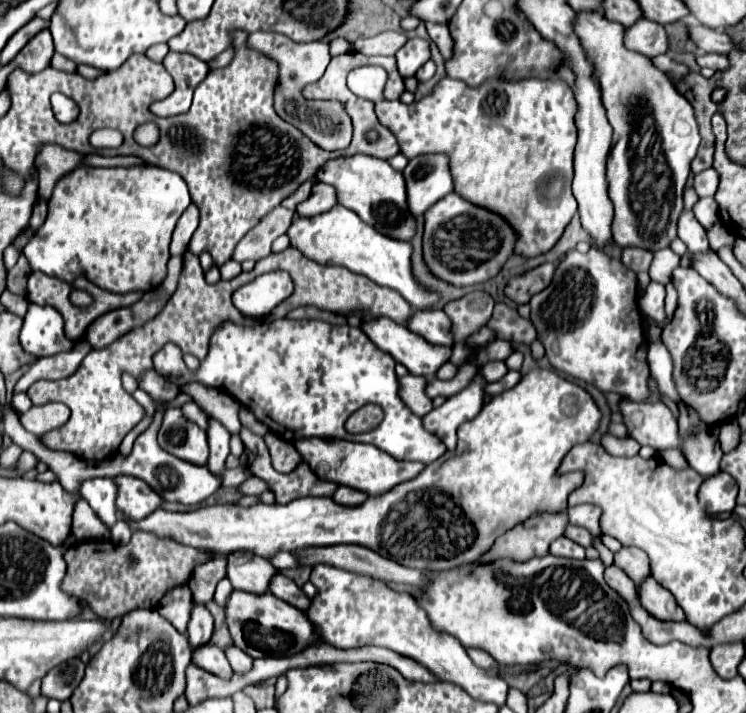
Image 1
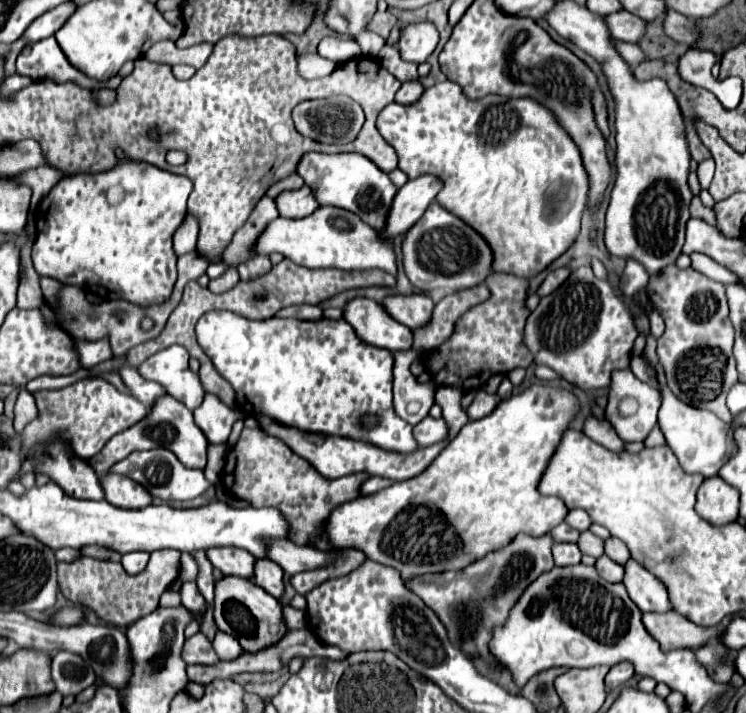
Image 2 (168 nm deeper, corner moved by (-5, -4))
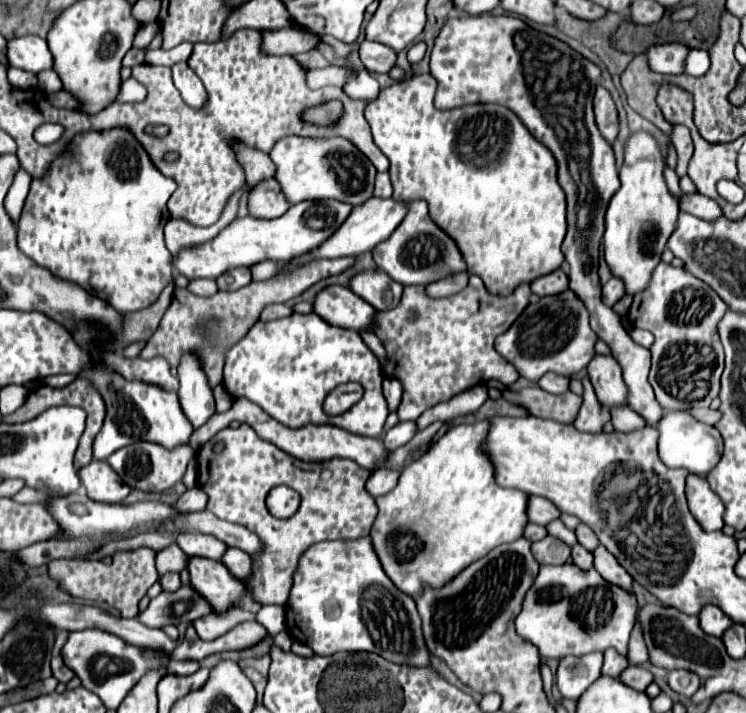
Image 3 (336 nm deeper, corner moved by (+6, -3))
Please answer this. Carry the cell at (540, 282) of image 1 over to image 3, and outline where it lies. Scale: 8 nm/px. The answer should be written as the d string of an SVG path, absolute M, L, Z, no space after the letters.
M556 269L544 277L538 277L530 283L532 293L544 297L544 295L552 295L552 293L560 293L560 289L568 289L568 277L562 269Z

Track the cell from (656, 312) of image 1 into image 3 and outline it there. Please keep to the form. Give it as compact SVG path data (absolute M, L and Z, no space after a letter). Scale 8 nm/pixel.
M634 327L634 329L630 329L630 337L632 337L638 345L642 345L642 347L650 347L650 345L652 345L652 333L646 331L646 329Z

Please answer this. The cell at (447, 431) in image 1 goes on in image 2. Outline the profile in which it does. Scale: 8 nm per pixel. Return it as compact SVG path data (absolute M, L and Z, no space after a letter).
M427 416L417 426L413 426L413 434L415 434L415 440L419 442L419 446L431 446L431 444L447 438L447 424L443 418L435 420L435 418Z

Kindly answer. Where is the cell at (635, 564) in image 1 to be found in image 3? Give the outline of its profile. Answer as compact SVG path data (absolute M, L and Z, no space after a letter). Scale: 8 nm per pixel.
M584 523L580 525L580 529L576 529L576 537L578 537L578 543L580 543L582 547L586 547L588 551L596 551L596 547L600 545L596 533L594 533L588 525L584 525Z

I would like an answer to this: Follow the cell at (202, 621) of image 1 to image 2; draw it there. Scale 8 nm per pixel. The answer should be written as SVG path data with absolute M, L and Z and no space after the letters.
M183 582L179 594L181 594L181 602L183 602L183 606L185 606L187 610L191 610L191 612L195 612L195 614L203 614L203 612L205 612L205 600L203 600L203 596L199 594L195 582Z

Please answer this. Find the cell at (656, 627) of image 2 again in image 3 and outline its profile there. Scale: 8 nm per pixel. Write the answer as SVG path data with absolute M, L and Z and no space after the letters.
M636 621L632 635L630 635L630 647L628 647L628 661L630 665L640 665L644 661L648 661L648 647L644 643L644 635L642 635L642 625L640 621Z

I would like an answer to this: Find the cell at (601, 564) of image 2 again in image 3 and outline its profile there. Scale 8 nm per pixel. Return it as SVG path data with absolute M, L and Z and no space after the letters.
M574 545L574 547L572 547L572 561L574 561L580 569L584 569L584 571L588 571L588 569L594 567L594 555L588 553L582 545Z

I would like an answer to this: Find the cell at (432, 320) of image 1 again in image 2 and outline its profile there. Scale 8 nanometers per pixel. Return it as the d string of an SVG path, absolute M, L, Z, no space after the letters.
M407 294L407 296L387 296L383 300L385 310L401 324L409 326L411 330L427 324L433 312L433 300L425 294Z

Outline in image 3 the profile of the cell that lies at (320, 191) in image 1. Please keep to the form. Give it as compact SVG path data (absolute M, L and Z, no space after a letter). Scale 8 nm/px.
M262 181L256 185L248 197L248 209L252 217L260 219L276 219L288 211L290 203L280 191L280 185L272 181Z

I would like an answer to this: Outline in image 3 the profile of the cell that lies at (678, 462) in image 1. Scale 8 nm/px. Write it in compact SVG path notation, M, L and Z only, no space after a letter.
M628 407L628 409L616 409L616 413L612 413L612 425L620 433L632 433L632 431L644 429L646 421L642 415L638 415Z

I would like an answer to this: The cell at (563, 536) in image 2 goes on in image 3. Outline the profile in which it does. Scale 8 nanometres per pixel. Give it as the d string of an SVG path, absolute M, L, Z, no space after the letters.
M528 523L526 525L526 531L524 531L524 537L528 537L530 541L540 541L548 535L548 531L542 527L542 525L536 525L536 523Z

